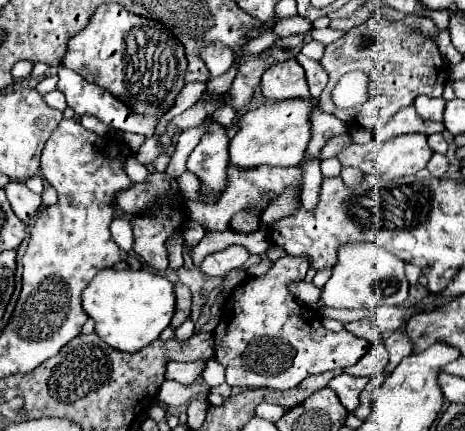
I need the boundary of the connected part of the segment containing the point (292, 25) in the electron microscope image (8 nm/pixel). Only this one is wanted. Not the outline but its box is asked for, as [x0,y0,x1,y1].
[275,16,311,38]

